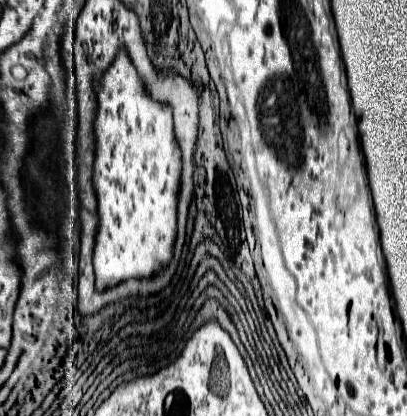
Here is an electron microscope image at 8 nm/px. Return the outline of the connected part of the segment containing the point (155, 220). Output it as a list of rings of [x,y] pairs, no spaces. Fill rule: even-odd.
[[[119,51],[117,61],[101,77],[97,85],[97,103],[93,185],[97,191],[101,225],[95,239],[93,265],[97,289],[107,289],[129,277],[151,277],[169,263],[175,243],[181,153],[173,135],[171,109],[147,97],[127,53]]]

